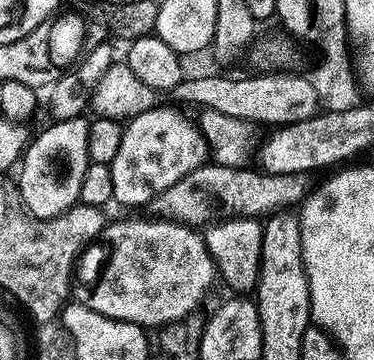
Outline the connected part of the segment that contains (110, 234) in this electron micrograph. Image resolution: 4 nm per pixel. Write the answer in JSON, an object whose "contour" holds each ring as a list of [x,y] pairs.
{"contour":[[[123,219],[120,223],[108,222],[103,228],[102,242],[111,246],[111,256],[95,283],[95,288],[85,296],[89,309],[110,319],[146,324],[147,312],[151,320],[175,323],[189,314],[203,299],[203,294],[217,279],[216,265],[207,252],[204,236],[198,230],[174,221],[154,223],[151,219]]]}

